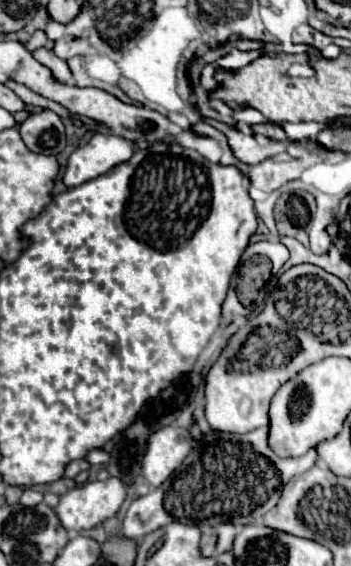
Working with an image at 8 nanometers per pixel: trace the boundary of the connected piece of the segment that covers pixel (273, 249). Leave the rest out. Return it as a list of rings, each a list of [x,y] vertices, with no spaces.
[[[259,241],[259,243],[253,243],[245,249],[243,261],[249,259],[251,255],[257,255],[257,253],[261,253],[261,255],[265,255],[273,261],[273,273],[279,273],[281,267],[285,265],[285,261],[289,259],[289,251],[283,243],[279,243],[279,241]]]

